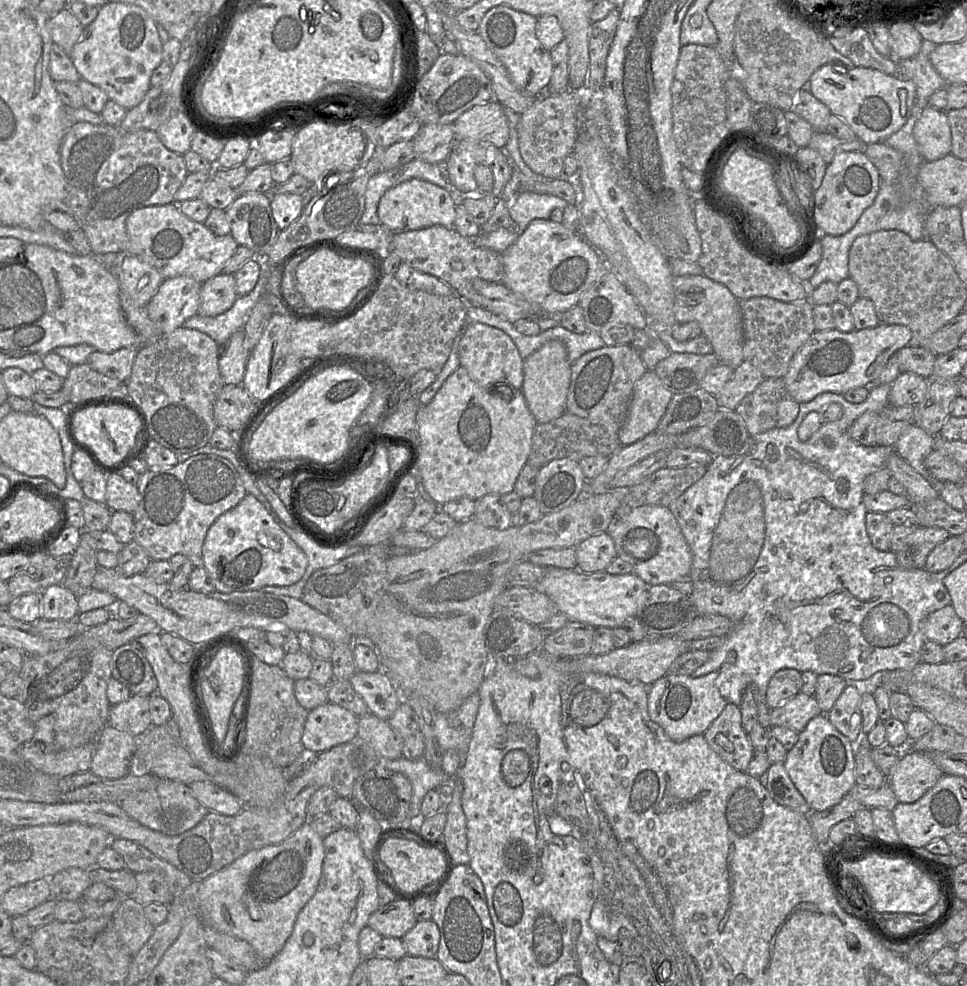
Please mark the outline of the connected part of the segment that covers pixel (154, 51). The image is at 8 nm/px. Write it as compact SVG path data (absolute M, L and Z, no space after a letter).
M110 1L99 8L94 21L83 29L80 40L73 46L69 55L80 78L101 88L110 100L126 110L137 106L151 87L153 71L163 61L162 42L154 19L140 6Z

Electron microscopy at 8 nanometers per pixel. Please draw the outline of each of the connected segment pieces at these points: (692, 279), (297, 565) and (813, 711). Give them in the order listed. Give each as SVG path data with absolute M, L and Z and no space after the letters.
M704 275L673 276L673 306L677 323L696 321L720 363L736 369L743 361L743 320L740 301L723 284Z
M248 493L210 526L202 546L202 555L203 567L213 579L216 591L221 593L257 590L264 586L289 586L303 577L308 565L302 549L274 521L264 505Z
M797 693L770 711L772 726L784 726L800 733L808 722L823 714L814 695Z

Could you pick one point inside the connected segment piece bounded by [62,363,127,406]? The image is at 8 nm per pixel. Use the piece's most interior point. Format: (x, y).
(82, 382)

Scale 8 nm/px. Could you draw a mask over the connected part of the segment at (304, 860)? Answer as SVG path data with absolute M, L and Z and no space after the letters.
M309 820L283 842L251 850L203 879L198 890L198 914L203 923L221 933L245 940L259 957L272 960L291 935L299 912L318 888L325 857L323 840Z

